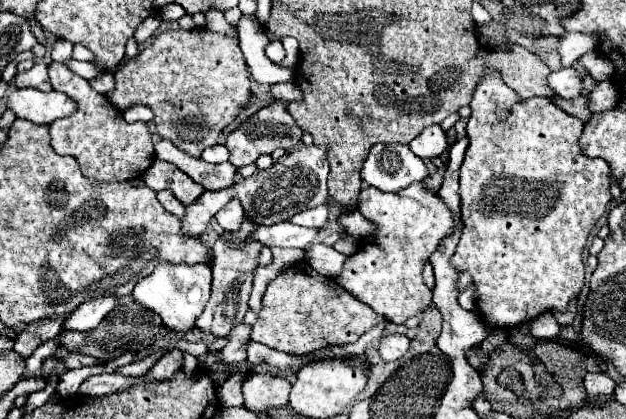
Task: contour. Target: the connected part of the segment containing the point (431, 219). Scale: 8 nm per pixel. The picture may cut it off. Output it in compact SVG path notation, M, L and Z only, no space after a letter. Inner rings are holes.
M414 183L398 193L364 187L358 207L366 219L378 225L374 247L362 247L352 255L336 283L392 323L404 323L432 303L432 291L422 281L422 267L436 251L440 239L452 231L452 211L424 183Z

